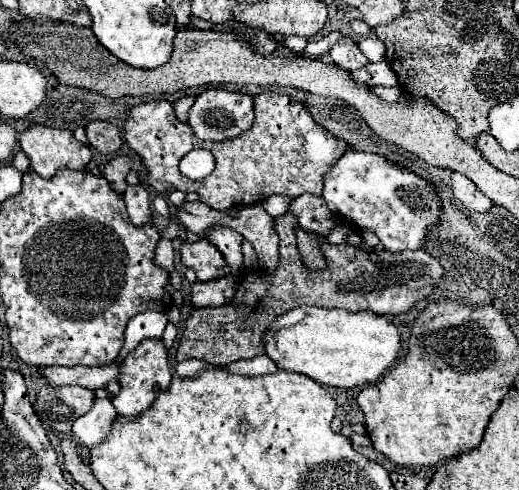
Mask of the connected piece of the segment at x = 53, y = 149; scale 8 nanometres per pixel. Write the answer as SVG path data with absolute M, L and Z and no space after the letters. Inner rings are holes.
M29 125L19 135L19 145L31 161L31 171L49 179L57 169L83 169L91 161L89 145L75 139L73 131L47 125Z

